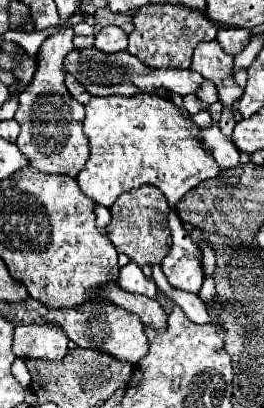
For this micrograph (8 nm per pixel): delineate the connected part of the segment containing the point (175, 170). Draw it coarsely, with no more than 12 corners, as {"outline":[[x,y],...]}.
{"outline":[[157,95],[91,97],[77,183],[107,209],[147,183],[173,207],[221,173]]}

